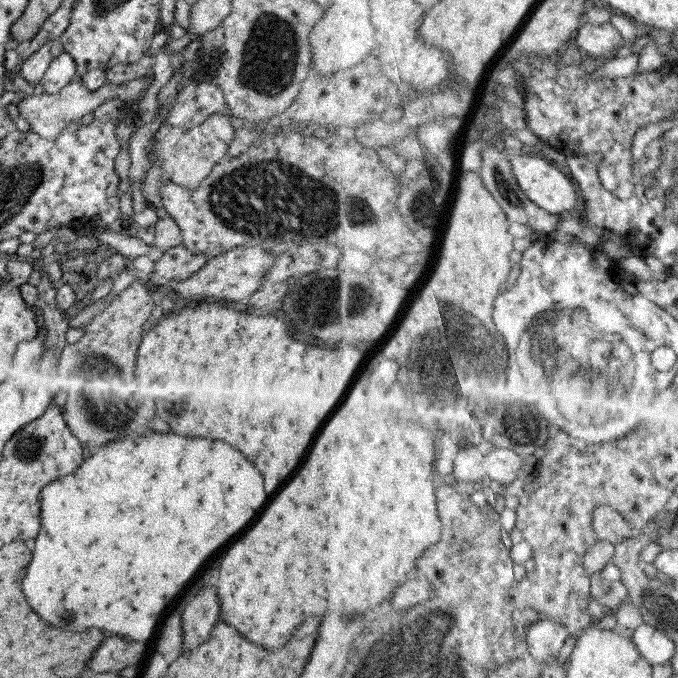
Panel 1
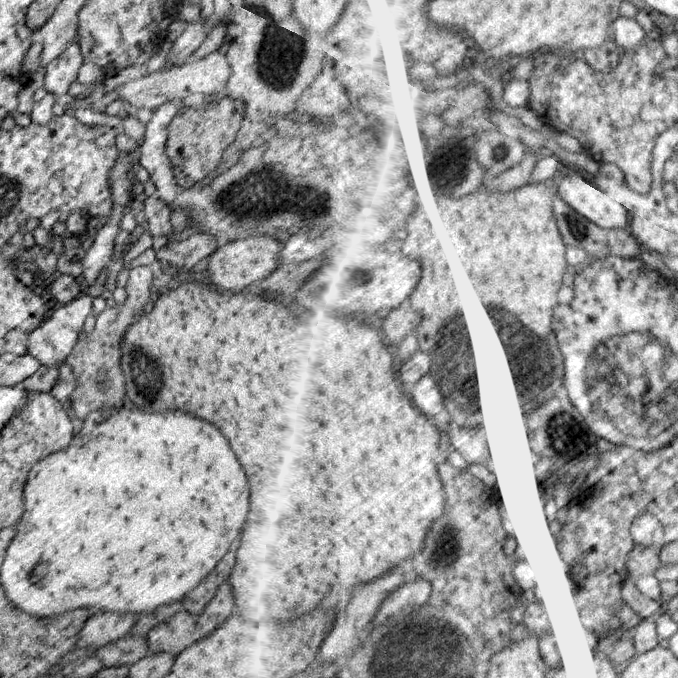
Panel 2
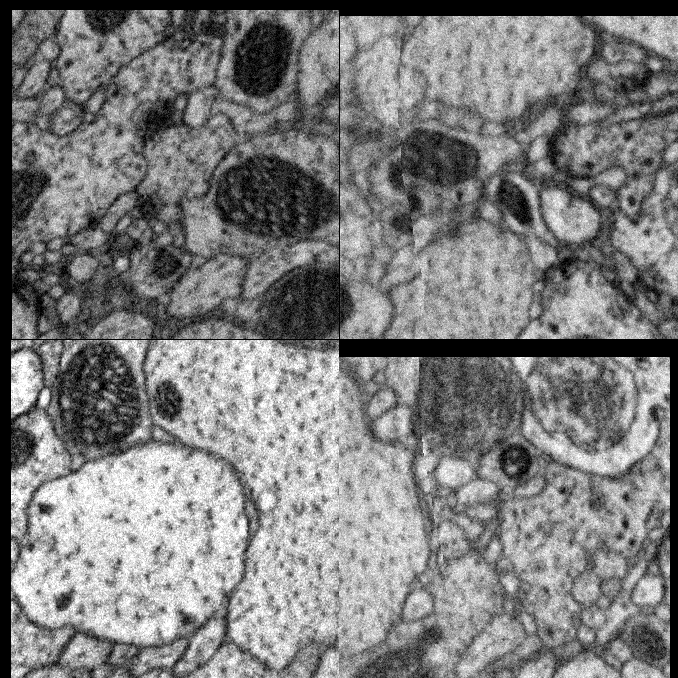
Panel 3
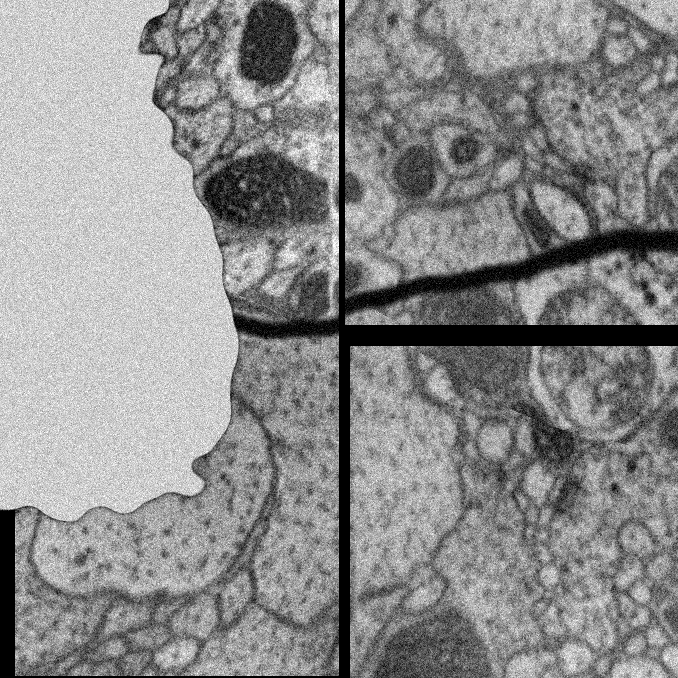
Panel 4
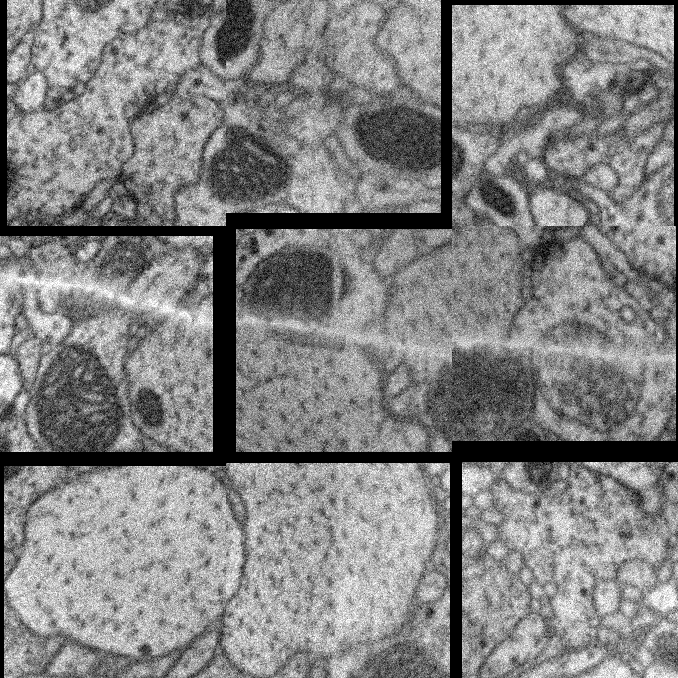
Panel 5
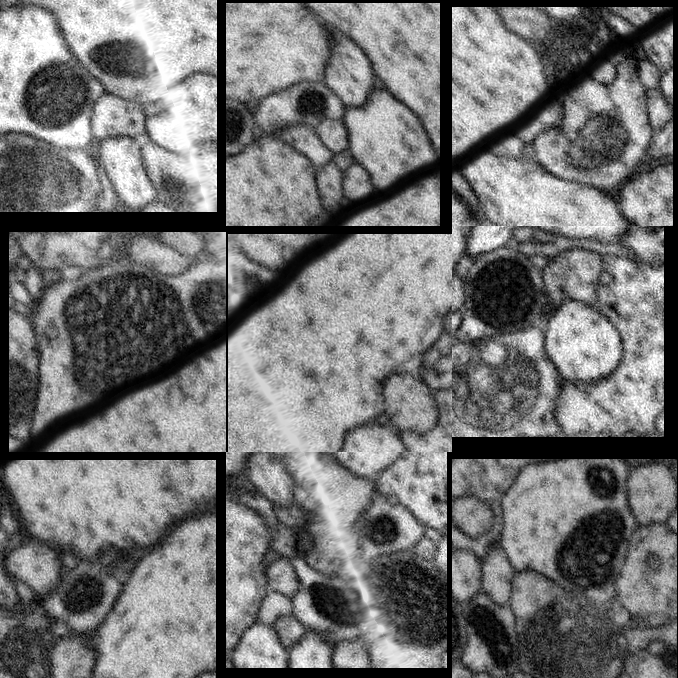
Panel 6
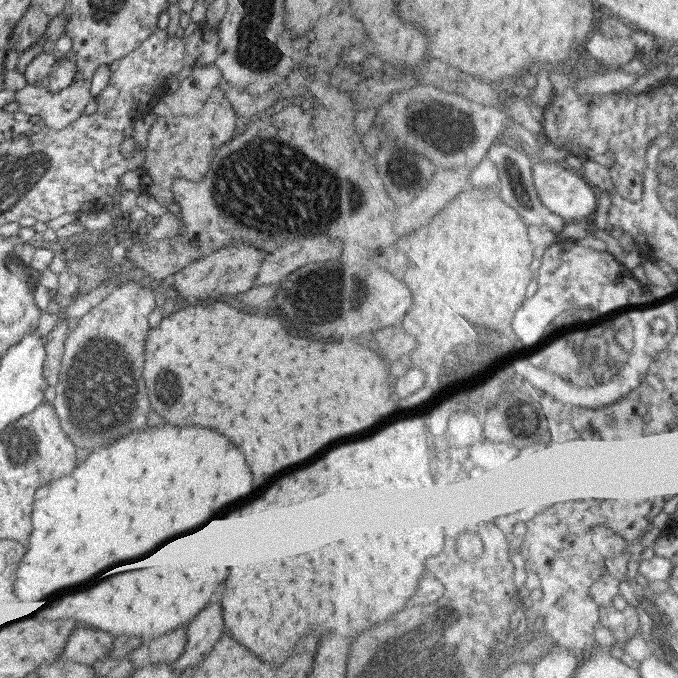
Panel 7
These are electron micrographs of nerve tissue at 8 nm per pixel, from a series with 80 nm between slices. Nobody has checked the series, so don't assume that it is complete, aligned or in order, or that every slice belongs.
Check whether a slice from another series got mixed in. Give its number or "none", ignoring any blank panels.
6

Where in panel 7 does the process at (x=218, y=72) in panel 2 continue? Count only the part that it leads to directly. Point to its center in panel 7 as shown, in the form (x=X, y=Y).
(x=57, y=110)

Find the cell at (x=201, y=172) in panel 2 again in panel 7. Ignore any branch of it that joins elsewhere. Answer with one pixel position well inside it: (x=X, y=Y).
(x=175, y=147)

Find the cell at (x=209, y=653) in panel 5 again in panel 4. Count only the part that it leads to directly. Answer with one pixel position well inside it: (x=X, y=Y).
(x=236, y=593)

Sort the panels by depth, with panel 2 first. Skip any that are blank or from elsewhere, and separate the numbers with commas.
2, 4, 1, 7, 3, 5

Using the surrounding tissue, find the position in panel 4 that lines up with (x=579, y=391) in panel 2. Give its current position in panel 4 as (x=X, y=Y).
(x=540, y=376)

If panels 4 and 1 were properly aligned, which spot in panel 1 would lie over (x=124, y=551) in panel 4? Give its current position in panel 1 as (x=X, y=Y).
(x=122, y=583)

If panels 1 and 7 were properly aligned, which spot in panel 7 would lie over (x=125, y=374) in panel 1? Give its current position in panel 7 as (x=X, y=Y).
(x=133, y=357)

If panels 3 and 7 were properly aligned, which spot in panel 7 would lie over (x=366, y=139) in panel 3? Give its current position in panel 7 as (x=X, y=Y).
(x=355, y=79)

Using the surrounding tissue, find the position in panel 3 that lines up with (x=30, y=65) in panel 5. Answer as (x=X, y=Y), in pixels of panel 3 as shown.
(x=41, y=85)

